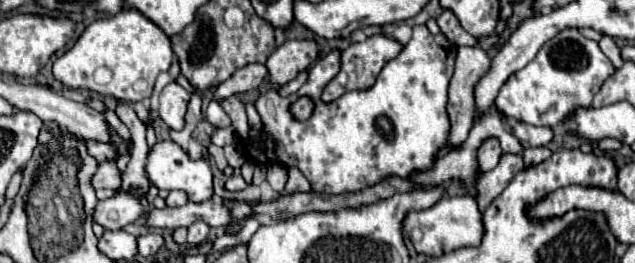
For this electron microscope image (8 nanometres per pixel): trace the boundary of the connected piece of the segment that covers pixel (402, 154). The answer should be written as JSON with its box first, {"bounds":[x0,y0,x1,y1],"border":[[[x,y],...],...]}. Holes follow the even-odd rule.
{"bounds":[255,26,457,194],"border":[[[413,26],[413,36],[407,46],[399,52],[397,58],[389,60],[381,74],[377,76],[375,84],[367,90],[353,90],[337,98],[337,102],[323,104],[321,92],[331,82],[331,60],[335,60],[335,66],[339,66],[339,58],[331,58],[327,54],[325,58],[317,60],[311,70],[307,82],[301,86],[297,94],[281,96],[275,88],[259,94],[255,98],[255,108],[265,124],[265,132],[277,140],[277,158],[283,166],[291,168],[297,166],[305,178],[311,182],[311,188],[315,192],[323,194],[345,194],[345,192],[357,192],[361,188],[367,188],[369,184],[375,184],[381,180],[381,176],[409,176],[413,170],[425,170],[431,168],[435,162],[435,152],[439,146],[445,144],[449,134],[449,118],[447,118],[447,86],[453,74],[453,62],[455,62],[457,46],[449,42],[443,34],[429,34],[425,26]],[[309,96],[315,104],[311,118],[299,122],[291,114],[291,104],[301,98]]]}

